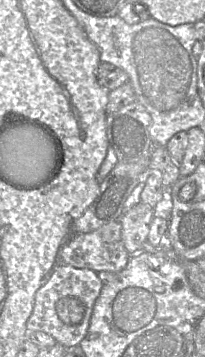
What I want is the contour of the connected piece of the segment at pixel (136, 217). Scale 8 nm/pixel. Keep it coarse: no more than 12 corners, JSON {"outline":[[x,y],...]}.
{"outline":[[142,202],[121,216],[129,254],[143,248],[154,209]]}

